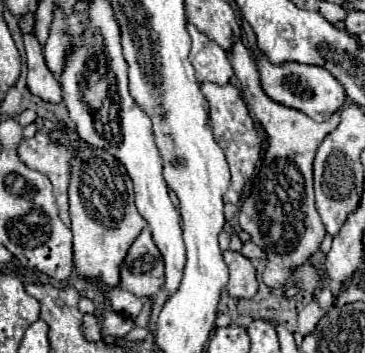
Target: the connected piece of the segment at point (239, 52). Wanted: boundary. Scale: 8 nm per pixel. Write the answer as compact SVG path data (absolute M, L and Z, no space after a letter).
M242 42L234 44L230 50L230 62L234 66L234 74L242 86L244 102L248 104L250 114L266 132L268 150L264 154L264 162L256 172L256 178L250 184L248 198L242 200L238 210L238 224L244 232L250 234L252 242L258 244L266 252L266 268L262 272L262 282L268 288L282 288L292 272L300 268L312 254L318 252L326 230L320 220L320 214L314 206L314 186L312 186L312 160L320 142L340 124L340 114L332 114L326 122L314 122L310 116L300 110L290 110L286 106L278 106L270 102L266 94L262 94L258 68Z

